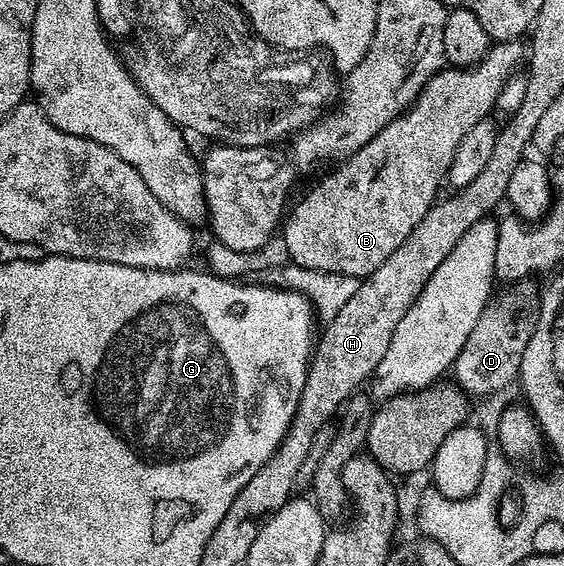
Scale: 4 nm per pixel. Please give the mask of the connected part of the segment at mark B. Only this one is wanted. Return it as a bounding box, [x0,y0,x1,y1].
[282,40,526,278]

